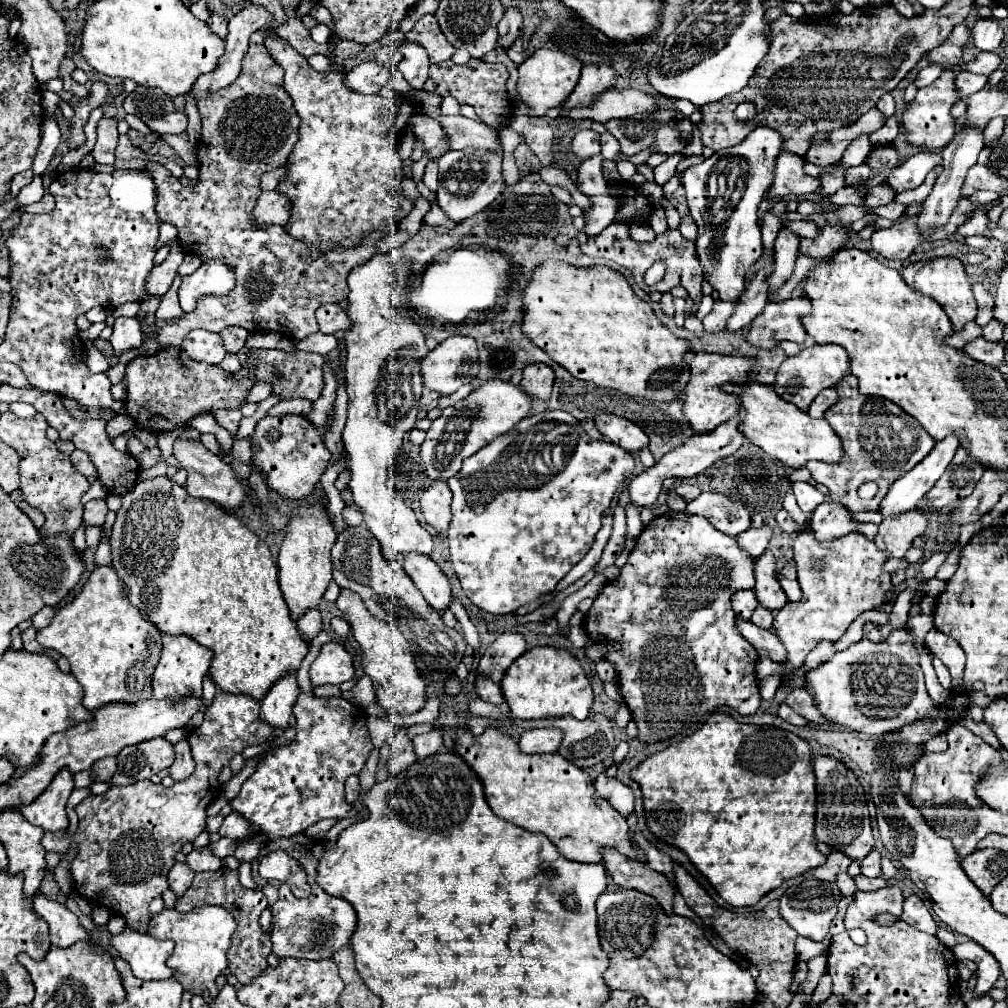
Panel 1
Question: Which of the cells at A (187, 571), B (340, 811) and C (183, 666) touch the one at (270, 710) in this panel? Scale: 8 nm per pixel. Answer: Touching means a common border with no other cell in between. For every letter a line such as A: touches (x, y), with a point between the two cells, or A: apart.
A: touches (275, 682)
B: touches (292, 709)
C: apart

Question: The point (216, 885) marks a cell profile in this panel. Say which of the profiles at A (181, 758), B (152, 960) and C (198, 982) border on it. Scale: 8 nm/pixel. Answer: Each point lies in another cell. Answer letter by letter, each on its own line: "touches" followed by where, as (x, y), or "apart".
A: apart
B: apart
C: touches (222, 908)

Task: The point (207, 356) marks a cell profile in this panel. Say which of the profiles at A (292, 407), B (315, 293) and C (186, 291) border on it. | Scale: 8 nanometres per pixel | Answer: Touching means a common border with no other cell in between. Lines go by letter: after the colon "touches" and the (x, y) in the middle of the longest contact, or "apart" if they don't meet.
A: apart
B: touches (197, 328)
C: apart

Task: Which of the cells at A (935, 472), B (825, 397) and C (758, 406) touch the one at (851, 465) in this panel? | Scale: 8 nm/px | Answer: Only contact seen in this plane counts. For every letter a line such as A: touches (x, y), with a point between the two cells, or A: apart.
A: touches (904, 475)
B: touches (833, 404)
C: touches (840, 442)

